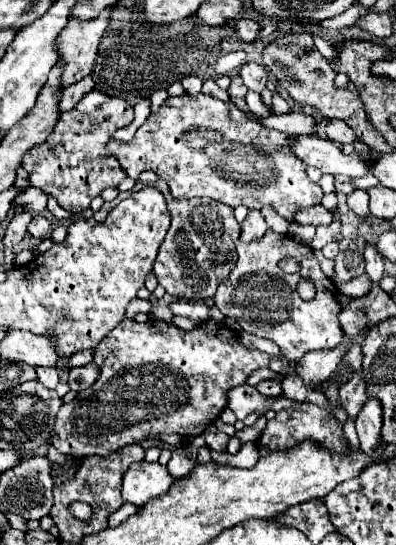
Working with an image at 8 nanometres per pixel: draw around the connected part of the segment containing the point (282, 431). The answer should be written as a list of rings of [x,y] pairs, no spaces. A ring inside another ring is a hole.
[[[304,402],[304,404],[298,404],[294,408],[280,410],[272,420],[268,420],[262,436],[258,438],[258,450],[260,450],[262,456],[266,456],[268,450],[292,448],[292,446],[296,446],[296,442],[302,442],[304,438],[316,440],[330,450],[346,450],[346,444],[348,444],[348,440],[342,432],[342,424],[326,408]]]

